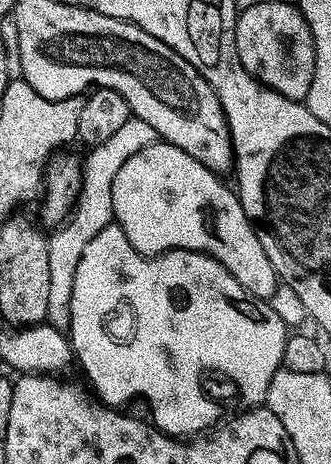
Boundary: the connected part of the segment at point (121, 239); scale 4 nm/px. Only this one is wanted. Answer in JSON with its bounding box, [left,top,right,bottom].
[68,222,288,438]

